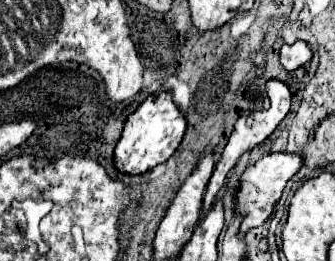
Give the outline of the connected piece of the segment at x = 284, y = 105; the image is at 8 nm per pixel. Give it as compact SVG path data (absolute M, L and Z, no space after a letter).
M275 79L269 81L269 83L265 85L265 99L267 99L267 103L265 103L263 109L249 111L249 113L241 115L239 121L235 123L235 129L233 129L233 133L231 133L231 137L229 137L229 143L225 145L225 151L223 151L223 155L221 155L221 161L215 165L213 175L211 175L211 179L209 179L209 185L207 185L207 191L205 191L205 199L203 199L203 211L201 211L203 215L205 215L207 211L211 211L213 203L215 203L215 199L217 199L217 193L223 189L225 179L227 179L229 171L235 167L235 163L239 161L239 157L241 157L243 153L251 151L253 147L261 145L261 143L277 129L277 125L285 119L285 115L289 113L289 107L291 107L291 93L289 93L289 89L287 89L285 83L275 81Z

